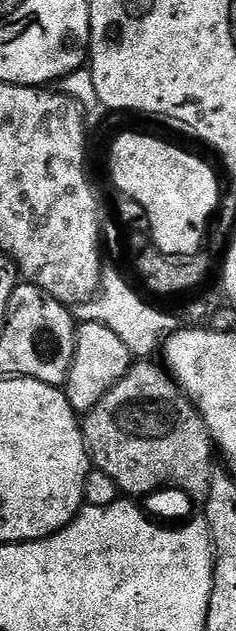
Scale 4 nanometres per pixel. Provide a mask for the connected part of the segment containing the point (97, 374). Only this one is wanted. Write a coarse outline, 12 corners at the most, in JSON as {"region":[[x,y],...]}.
{"region":[[97,321],[76,330],[62,386],[86,415],[134,364],[132,352]]}

